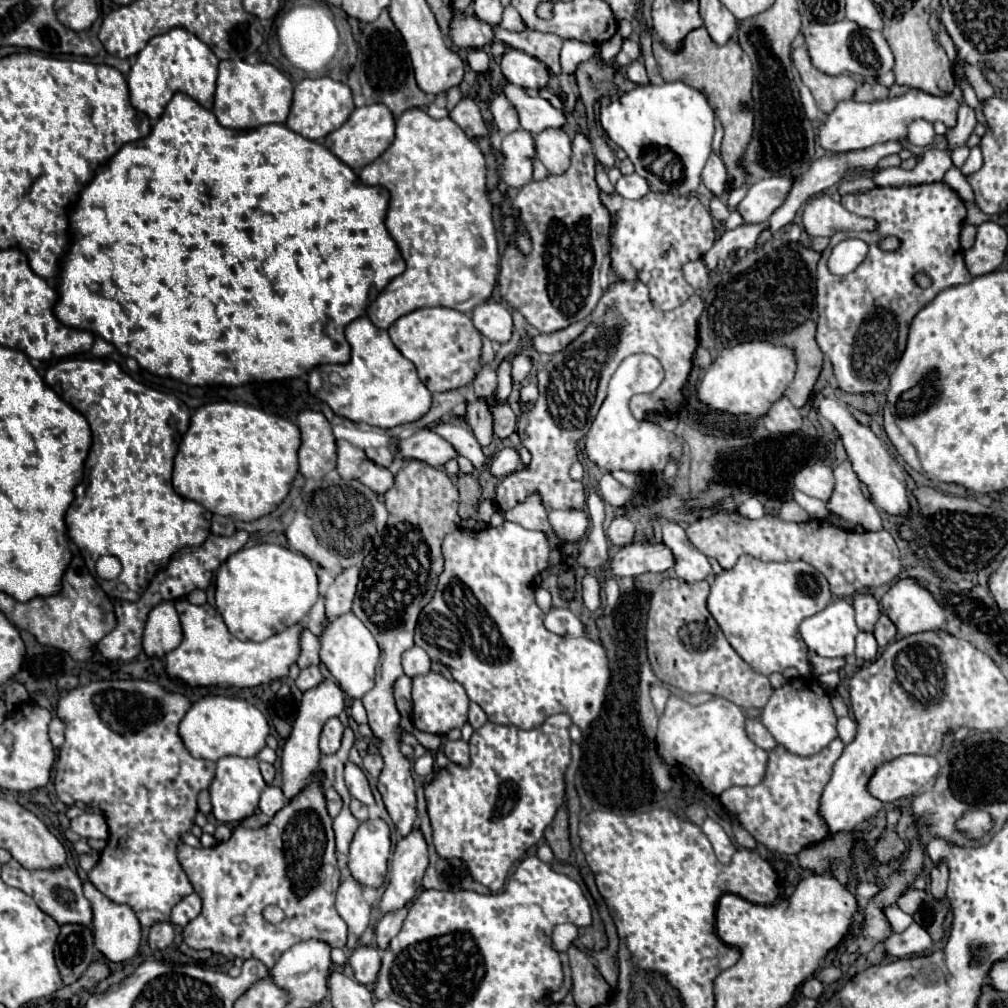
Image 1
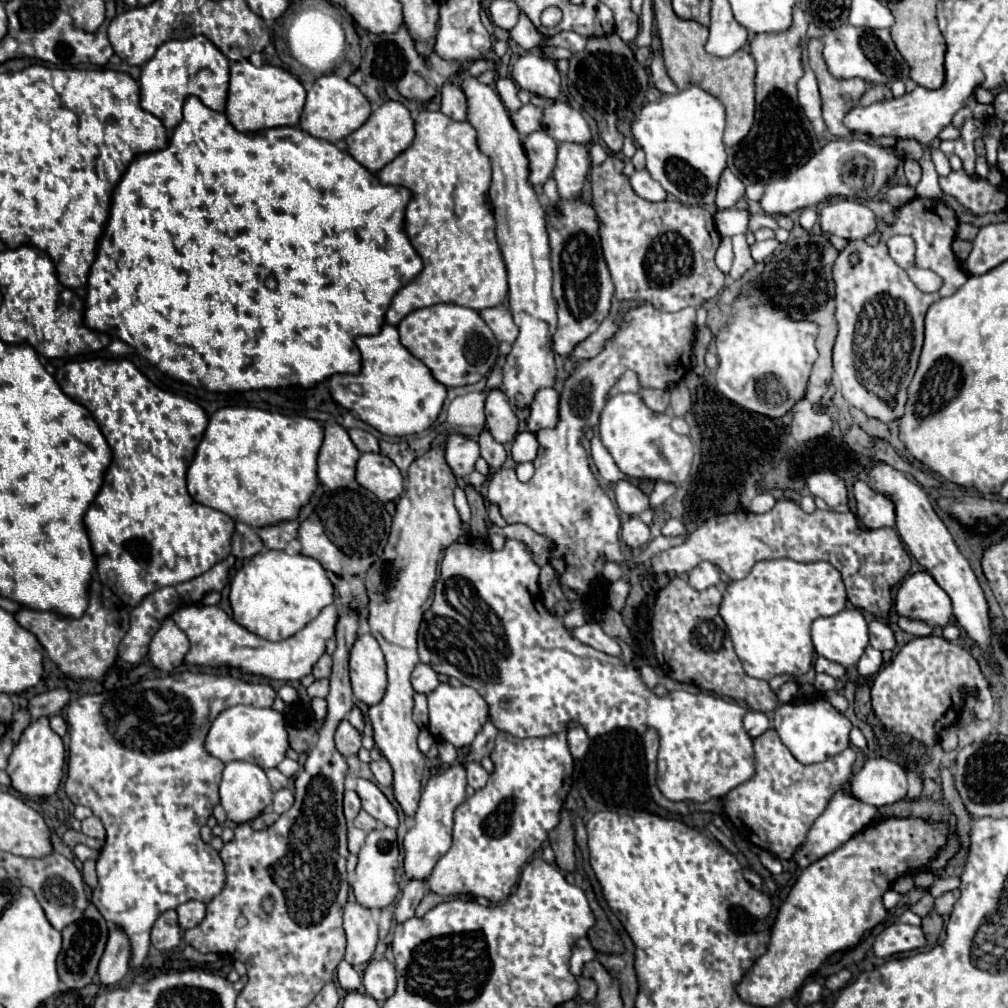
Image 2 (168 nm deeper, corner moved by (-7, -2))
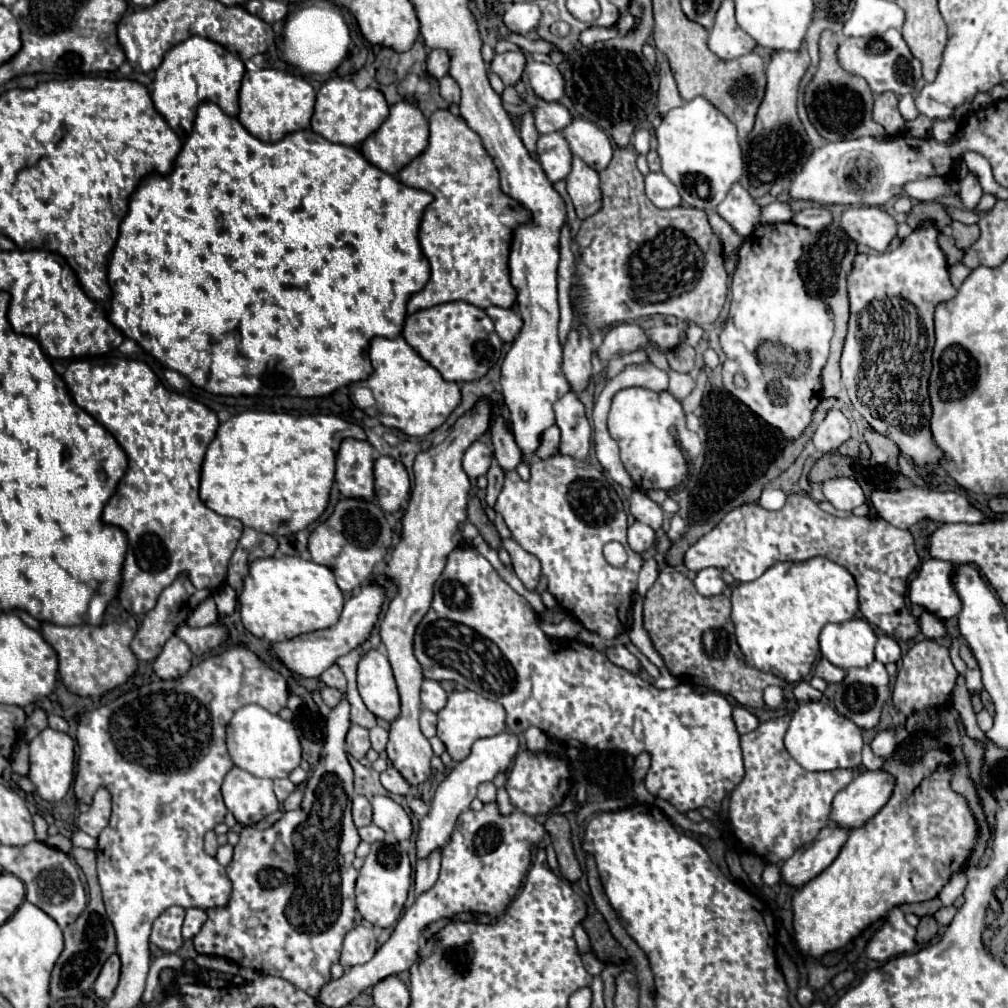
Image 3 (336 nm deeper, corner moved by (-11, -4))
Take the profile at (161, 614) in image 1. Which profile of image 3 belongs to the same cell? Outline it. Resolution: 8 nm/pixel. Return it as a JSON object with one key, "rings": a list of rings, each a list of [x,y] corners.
{"rings":[[[172,635],[160,655],[154,661],[154,673],[160,679],[176,679],[180,675],[184,675],[192,665],[192,651],[190,647],[176,635]]]}

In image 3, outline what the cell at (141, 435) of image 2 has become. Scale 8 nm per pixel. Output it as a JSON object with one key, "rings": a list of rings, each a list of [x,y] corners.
{"rings":[[[120,355],[72,361],[64,373],[64,381],[76,405],[104,425],[128,455],[126,475],[120,479],[116,493],[110,497],[102,513],[106,525],[120,527],[128,537],[128,553],[118,587],[120,605],[130,613],[142,615],[156,605],[160,591],[180,575],[188,575],[196,589],[220,587],[224,583],[222,579],[226,579],[226,569],[244,525],[238,519],[214,513],[198,497],[202,459],[220,425],[216,413],[198,401],[166,389],[146,363]]]}

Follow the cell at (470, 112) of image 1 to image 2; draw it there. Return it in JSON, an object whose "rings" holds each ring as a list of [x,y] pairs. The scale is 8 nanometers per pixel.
{"rings":[[[444,83],[440,111],[456,121],[466,121],[466,95],[456,83]]]}

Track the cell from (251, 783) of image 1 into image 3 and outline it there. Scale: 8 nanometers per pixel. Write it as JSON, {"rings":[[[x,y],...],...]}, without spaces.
{"rings":[[[232,767],[228,771],[228,775],[224,777],[224,783],[222,783],[222,795],[224,795],[224,803],[228,807],[228,811],[236,817],[236,821],[240,825],[256,825],[260,819],[264,819],[266,815],[278,811],[278,799],[274,795],[274,789],[272,789],[272,779],[262,779],[262,777],[256,777],[240,767]]]}

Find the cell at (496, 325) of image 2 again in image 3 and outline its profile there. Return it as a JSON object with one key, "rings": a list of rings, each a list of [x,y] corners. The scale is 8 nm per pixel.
{"rings":[[[488,307],[486,309],[486,315],[492,319],[494,327],[496,327],[496,333],[502,341],[506,343],[512,343],[516,339],[516,335],[520,333],[522,329],[522,319],[516,311],[512,309],[502,309],[502,307]]]}

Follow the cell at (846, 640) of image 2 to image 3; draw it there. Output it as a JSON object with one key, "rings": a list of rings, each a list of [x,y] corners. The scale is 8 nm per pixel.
{"rings":[[[864,619],[828,623],[820,633],[822,657],[836,667],[866,667],[874,661],[876,633]]]}

